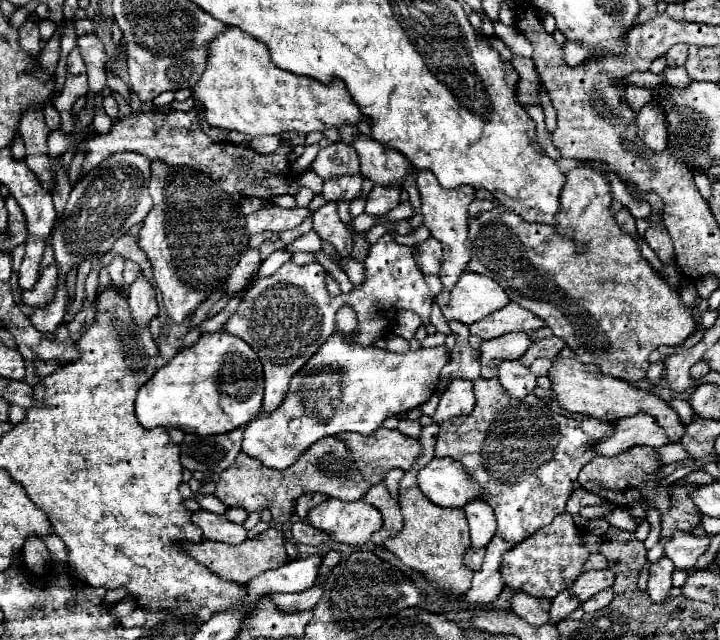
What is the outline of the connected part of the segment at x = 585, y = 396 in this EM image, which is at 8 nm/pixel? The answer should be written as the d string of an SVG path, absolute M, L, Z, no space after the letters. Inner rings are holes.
M562 357L562 361L556 361L556 365L550 367L548 379L552 383L552 393L556 395L558 405L570 413L596 417L602 421L618 421L636 413L646 413L658 419L658 423L666 429L670 441L680 441L680 437L684 435L684 425L680 423L676 411L666 401L652 395L650 391L636 389L628 381L608 377L600 373L600 369L596 369L594 365L584 365L572 357Z

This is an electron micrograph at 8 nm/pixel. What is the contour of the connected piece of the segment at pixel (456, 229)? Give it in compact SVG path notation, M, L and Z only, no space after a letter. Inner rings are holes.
M418 171L416 173L416 185L422 197L420 211L424 215L424 225L430 229L432 237L436 237L444 247L444 261L440 269L440 279L446 289L452 289L458 281L458 277L464 273L464 265L470 261L470 239L468 239L468 205L474 199L474 189L470 185L456 187L456 189L444 189L436 181L432 171Z

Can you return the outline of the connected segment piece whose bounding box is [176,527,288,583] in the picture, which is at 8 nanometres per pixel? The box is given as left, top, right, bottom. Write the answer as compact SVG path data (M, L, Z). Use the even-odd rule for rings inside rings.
M270 527L262 535L258 535L254 539L248 539L248 541L244 541L240 545L228 545L228 543L204 539L200 543L178 541L176 547L182 549L182 551L186 551L188 555L192 555L198 563L206 565L218 577L228 579L228 581L236 581L236 583L246 583L246 581L250 581L252 577L260 575L266 569L276 569L276 567L284 565L286 559L288 559L286 551L284 551L284 533L280 531L280 537L278 537L278 529L276 527Z

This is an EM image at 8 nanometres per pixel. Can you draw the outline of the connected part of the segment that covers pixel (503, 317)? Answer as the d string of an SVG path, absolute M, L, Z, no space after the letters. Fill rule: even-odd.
M514 301L502 307L496 313L490 313L488 317L472 323L468 329L472 335L478 335L482 339L494 339L512 331L522 331L522 333L532 333L536 329L544 327L544 321L536 317L534 313L522 309Z

